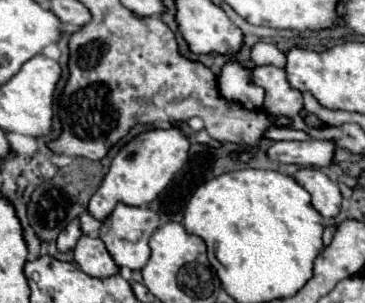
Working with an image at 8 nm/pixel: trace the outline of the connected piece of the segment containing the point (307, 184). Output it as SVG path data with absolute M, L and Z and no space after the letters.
M304 167L294 173L294 179L310 193L312 205L322 217L330 219L340 213L342 195L340 195L338 185L332 179L328 179L328 175L324 175L318 169Z

